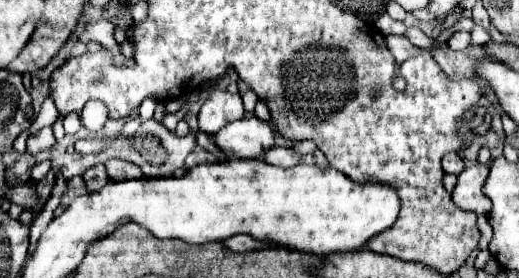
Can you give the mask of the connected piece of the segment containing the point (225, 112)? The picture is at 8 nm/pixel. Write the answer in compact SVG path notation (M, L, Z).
M212 91L198 113L198 127L208 135L216 135L226 123L244 117L244 105L240 95L228 91Z

